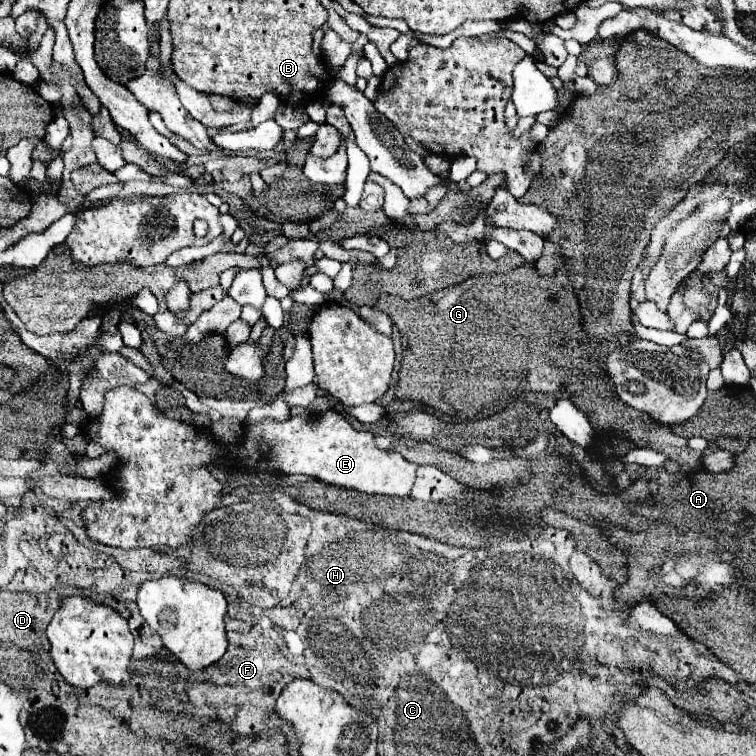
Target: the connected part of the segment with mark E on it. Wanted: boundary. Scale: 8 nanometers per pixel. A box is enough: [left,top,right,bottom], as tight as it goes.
[233,410,417,498]

